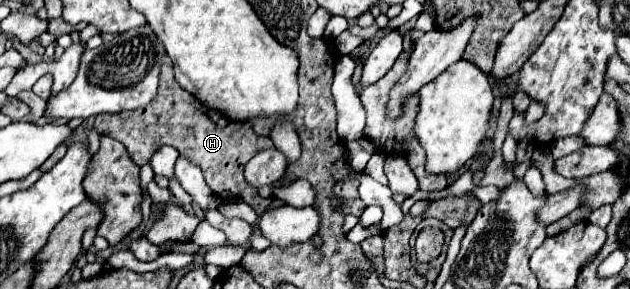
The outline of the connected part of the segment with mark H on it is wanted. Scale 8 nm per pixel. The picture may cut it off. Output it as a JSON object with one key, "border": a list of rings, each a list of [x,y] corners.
{"border":[[[167,56],[161,60],[157,96],[145,108],[119,114],[99,114],[95,118],[95,128],[97,132],[119,140],[127,148],[131,160],[139,166],[147,164],[157,148],[169,144],[177,148],[179,154],[189,156],[203,170],[207,186],[221,200],[243,200],[257,214],[263,214],[271,204],[271,200],[261,198],[243,176],[243,168],[253,158],[253,154],[257,154],[261,148],[273,146],[271,138],[255,134],[249,122],[227,120],[221,112],[213,112],[209,116],[201,104],[177,84],[173,78],[173,62]]]}

